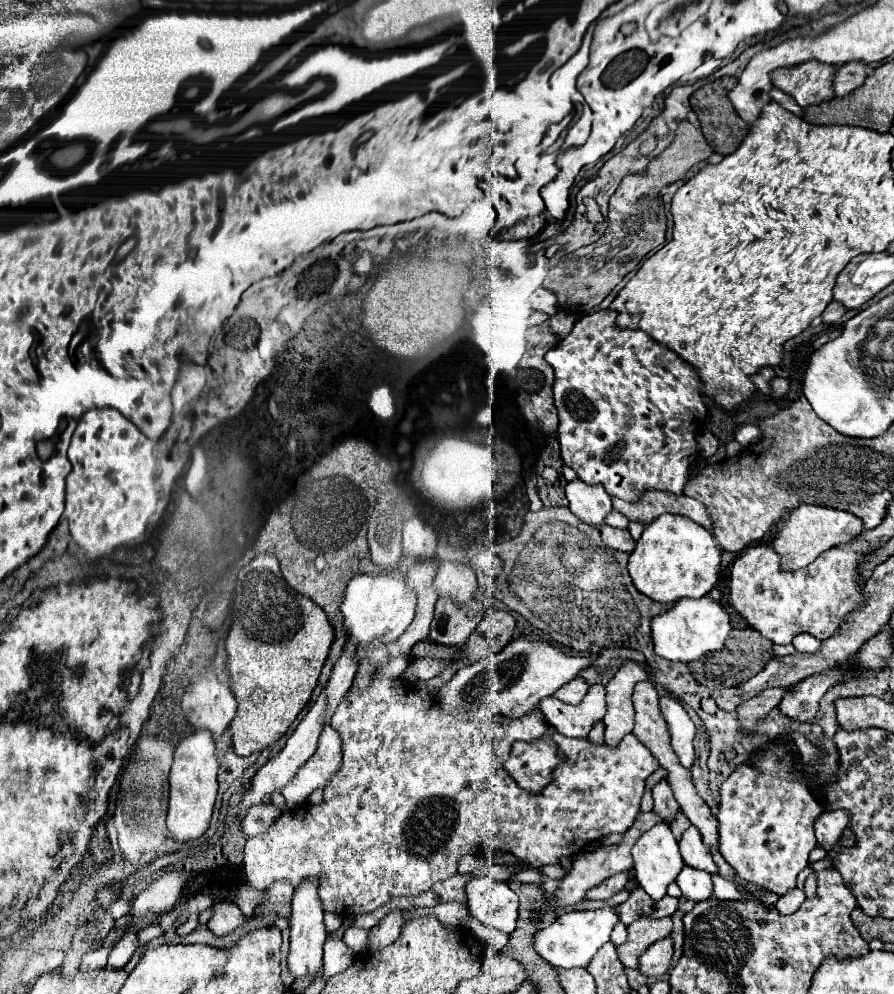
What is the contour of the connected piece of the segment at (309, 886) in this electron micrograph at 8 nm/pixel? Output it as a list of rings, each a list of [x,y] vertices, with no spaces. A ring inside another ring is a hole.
[[[306,879],[294,889],[292,895],[292,915],[290,915],[290,953],[288,953],[288,969],[294,977],[314,975],[322,967],[322,945],[326,941],[324,929],[324,907],[318,897],[318,881]]]

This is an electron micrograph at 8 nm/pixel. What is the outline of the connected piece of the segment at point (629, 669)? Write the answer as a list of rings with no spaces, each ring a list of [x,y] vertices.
[[[624,661],[616,675],[606,685],[606,733],[604,743],[610,747],[618,745],[624,735],[632,733],[634,729],[634,707],[632,707],[632,687],[638,681],[644,681],[646,673],[632,661]]]

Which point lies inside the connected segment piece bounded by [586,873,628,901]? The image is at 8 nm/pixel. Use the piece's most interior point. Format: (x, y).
(612, 885)

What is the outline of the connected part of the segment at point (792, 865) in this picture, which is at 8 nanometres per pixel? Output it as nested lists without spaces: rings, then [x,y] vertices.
[[[786,741],[772,743],[768,751],[760,749],[750,761],[740,763],[720,785],[718,823],[720,851],[724,859],[736,869],[742,881],[754,883],[776,895],[784,895],[796,887],[798,873],[808,865],[808,855],[818,845],[814,835],[814,823],[822,813],[822,805],[810,793],[806,773],[796,767],[798,759],[800,755],[794,753]]]

